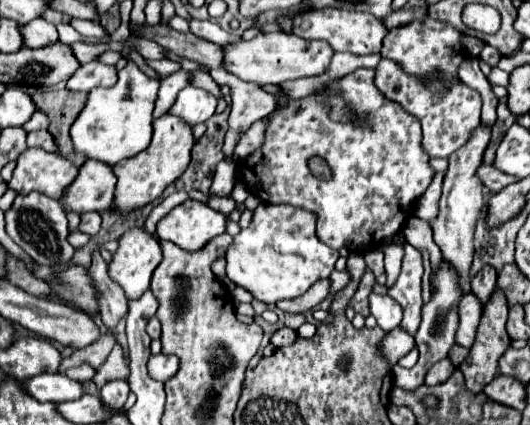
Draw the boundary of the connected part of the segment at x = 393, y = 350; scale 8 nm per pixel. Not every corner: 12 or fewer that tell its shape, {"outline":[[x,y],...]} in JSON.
{"outline":[[401,327],[379,343],[381,357],[395,363],[413,349],[413,337]]}

